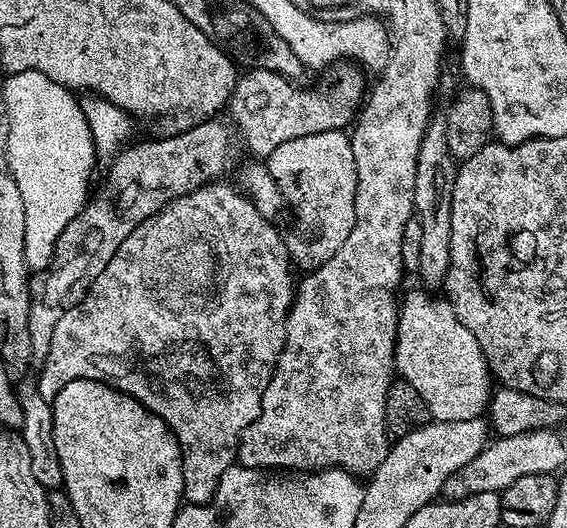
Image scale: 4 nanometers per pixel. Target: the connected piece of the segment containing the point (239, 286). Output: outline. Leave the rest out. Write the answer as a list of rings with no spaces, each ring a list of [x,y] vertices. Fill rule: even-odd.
[[[226,182],[205,184],[202,188],[192,190],[192,194],[184,194],[172,203],[166,204],[156,214],[149,216],[124,242],[120,242],[120,250],[112,254],[112,262],[100,270],[96,282],[86,292],[86,296],[60,322],[56,322],[56,330],[52,333],[52,342],[48,346],[44,359],[41,361],[42,373],[38,376],[36,391],[40,398],[53,402],[56,394],[68,386],[68,382],[88,378],[89,380],[105,380],[113,384],[129,396],[141,398],[151,412],[155,412],[161,420],[169,424],[170,429],[178,438],[182,451],[182,473],[184,474],[184,496],[191,504],[207,504],[214,497],[224,470],[235,467],[238,459],[238,443],[248,426],[256,422],[262,413],[264,390],[274,373],[274,367],[282,353],[286,337],[286,314],[294,301],[296,276],[292,271],[290,255],[286,249],[283,233],[273,228],[271,221],[260,210],[256,210],[254,201],[237,187],[229,188]]]

